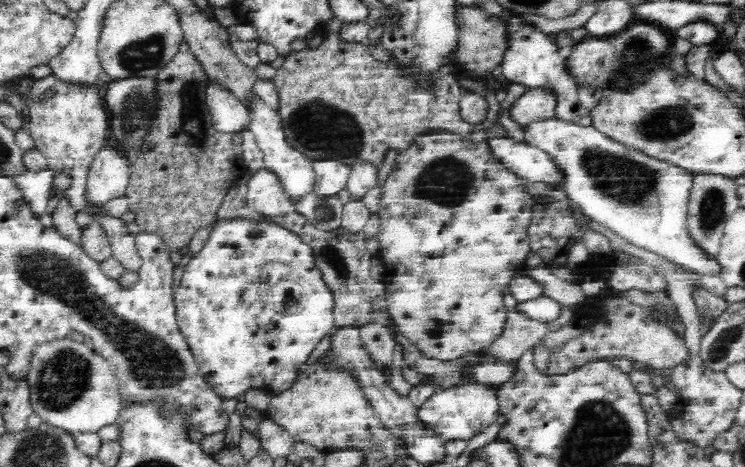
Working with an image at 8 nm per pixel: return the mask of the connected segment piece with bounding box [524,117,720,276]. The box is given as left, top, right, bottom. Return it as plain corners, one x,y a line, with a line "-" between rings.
554,117
534,121
524,131
525,144
541,148
552,157
564,173
563,191
593,222
610,228
636,248
650,250
692,272
719,276
718,261
708,258
688,234
688,203
694,175
689,170
623,146
592,125
581,127

